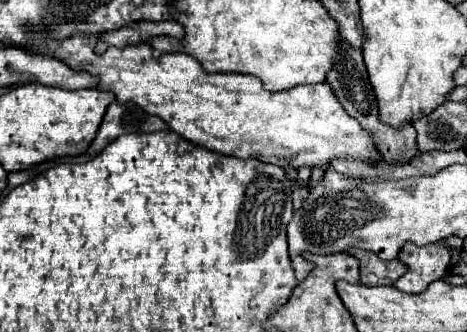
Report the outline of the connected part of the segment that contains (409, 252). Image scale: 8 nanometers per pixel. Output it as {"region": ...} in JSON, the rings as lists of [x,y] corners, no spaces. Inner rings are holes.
{"region":[[[405,243],[397,259],[407,265],[407,273],[399,277],[393,285],[403,293],[423,293],[429,283],[443,279],[451,255],[449,249],[441,243],[427,247]]]}

